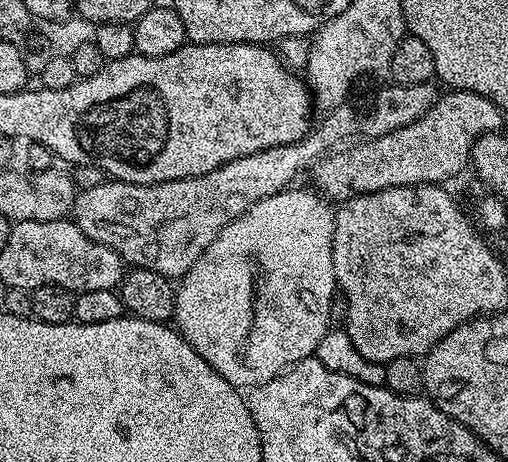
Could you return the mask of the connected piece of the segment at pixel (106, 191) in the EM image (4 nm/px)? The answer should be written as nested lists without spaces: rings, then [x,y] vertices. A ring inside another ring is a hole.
[[[389,82],[387,86],[377,93],[376,100],[365,111],[356,112],[354,108],[348,107],[349,105],[338,106],[327,112],[323,116],[324,123],[317,122],[304,139],[288,143],[285,147],[271,147],[253,155],[238,157],[205,175],[165,183],[105,181],[94,185],[94,189],[83,189],[76,196],[76,204],[70,212],[71,218],[78,225],[78,229],[86,233],[86,237],[114,249],[114,253],[118,253],[125,264],[145,267],[154,273],[162,273],[169,277],[182,277],[194,266],[198,257],[206,253],[206,249],[218,237],[218,233],[222,233],[222,229],[226,229],[230,221],[242,217],[242,213],[246,213],[250,205],[293,186],[297,182],[296,175],[302,174],[304,170],[305,174],[329,151],[337,150],[341,145],[355,139],[377,139],[418,121],[436,104],[438,98],[435,82],[405,87],[401,83]]]

